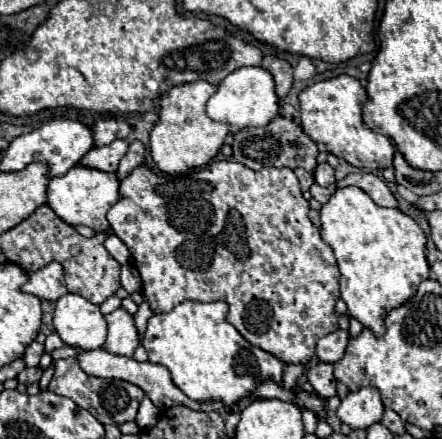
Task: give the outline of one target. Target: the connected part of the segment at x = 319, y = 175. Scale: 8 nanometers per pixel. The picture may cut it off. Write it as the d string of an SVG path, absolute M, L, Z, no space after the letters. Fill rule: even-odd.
M320 163L320 165L316 167L314 179L316 179L316 183L322 185L322 187L330 187L330 185L336 183L336 179L334 179L334 169L332 169L328 163Z

